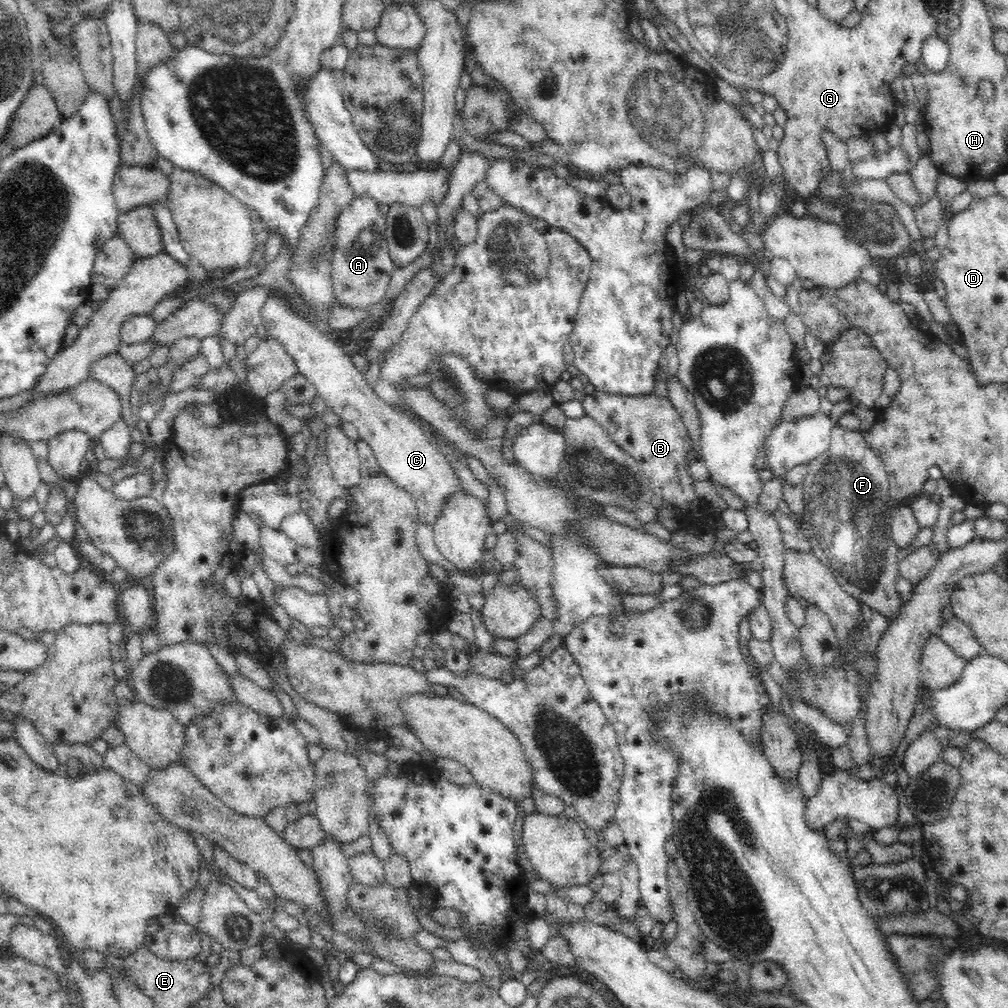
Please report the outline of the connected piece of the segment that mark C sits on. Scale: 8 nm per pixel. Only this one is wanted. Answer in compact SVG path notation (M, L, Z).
M276 296L266 300L260 310L260 319L268 334L278 338L286 347L287 353L295 358L298 373L308 377L330 412L356 426L359 439L364 440L374 451L386 475L412 497L419 524L433 525L454 494L466 494L452 465L431 444L419 425L384 403L374 389L364 382L364 376L353 365L353 360L344 356L342 348L330 340L326 332L298 314L293 314L288 304Z

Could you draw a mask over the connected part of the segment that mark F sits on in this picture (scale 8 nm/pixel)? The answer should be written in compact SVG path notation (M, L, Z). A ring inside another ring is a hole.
M837 423L831 430L831 443L826 453L807 464L803 513L797 517L796 525L810 541L811 551L820 562L825 563L835 575L836 582L848 594L867 604L892 622L902 613L905 603L900 603L896 591L899 563L896 553L900 550L890 534L892 503L889 496L889 482L883 461L865 441L861 430L844 430Z

